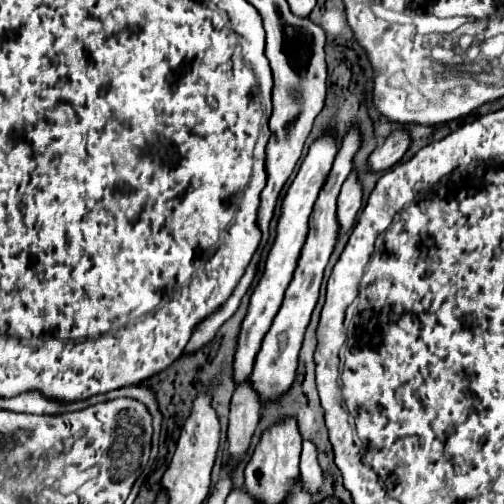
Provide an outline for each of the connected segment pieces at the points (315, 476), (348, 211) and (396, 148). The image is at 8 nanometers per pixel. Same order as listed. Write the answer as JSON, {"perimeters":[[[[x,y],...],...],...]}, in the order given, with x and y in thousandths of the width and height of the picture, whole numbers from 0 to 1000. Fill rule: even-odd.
{"perimeters":[[[[603,875],[599,879],[599,911],[595,911],[595,954],[615,982],[627,982],[643,962],[639,931],[635,931],[627,907],[631,907],[631,899],[627,899],[623,879]]],[[[694,347],[690,359],[683,359],[683,375],[675,379],[671,391],[671,419],[667,419],[667,435],[675,438],[671,470],[679,470],[702,446],[714,407],[718,407],[718,371],[706,347]]],[[[782,260],[766,280],[762,288],[746,292],[738,300],[738,308],[730,312],[730,339],[734,343],[750,343],[750,339],[766,339],[774,331],[782,331],[798,308],[806,304],[813,288],[813,272],[806,260]]]]}

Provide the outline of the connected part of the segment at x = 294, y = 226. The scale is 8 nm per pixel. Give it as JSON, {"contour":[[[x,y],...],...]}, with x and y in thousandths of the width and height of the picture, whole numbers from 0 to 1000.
{"contour":[[[639,268],[635,276],[627,276],[607,308],[607,315],[595,327],[591,347],[583,351],[579,367],[571,371],[563,395],[560,395],[560,411],[556,411],[556,435],[548,446],[548,470],[544,482],[532,498],[528,510],[528,526],[524,526],[524,542],[516,550],[516,558],[508,562],[500,585],[496,585],[496,605],[488,617],[488,629],[476,645],[476,661],[472,661],[472,677],[468,677],[468,700],[464,700],[464,720],[460,720],[460,752],[468,764],[488,760],[488,752],[496,752],[500,728],[504,728],[504,708],[516,692],[516,681],[524,673],[524,661],[536,653],[540,633],[548,629],[556,605],[560,605],[560,589],[563,577],[571,569],[571,558],[579,554],[579,542],[587,534],[587,518],[595,510],[595,494],[607,478],[611,466],[611,431],[619,423],[623,399],[659,335],[659,319],[671,304],[671,288],[663,268]]]}

